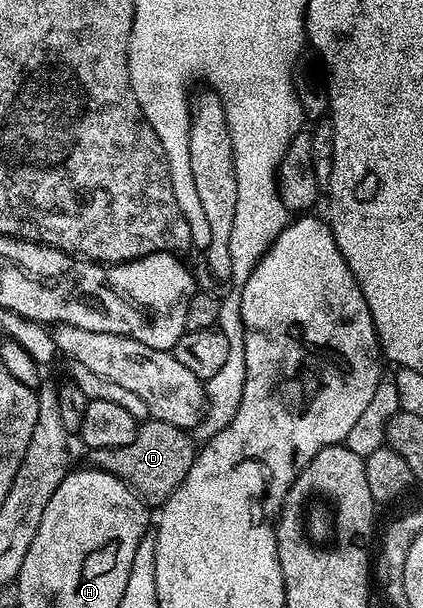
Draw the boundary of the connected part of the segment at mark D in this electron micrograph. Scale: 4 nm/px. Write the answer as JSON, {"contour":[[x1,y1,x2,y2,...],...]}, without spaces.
{"contour":[[150,418,138,427,136,438,127,442,127,446,94,448,88,453,88,463,122,480,146,505,160,506,167,502,167,498,171,498,183,478,187,478,187,470,191,470,198,451,194,437,186,429]]}

